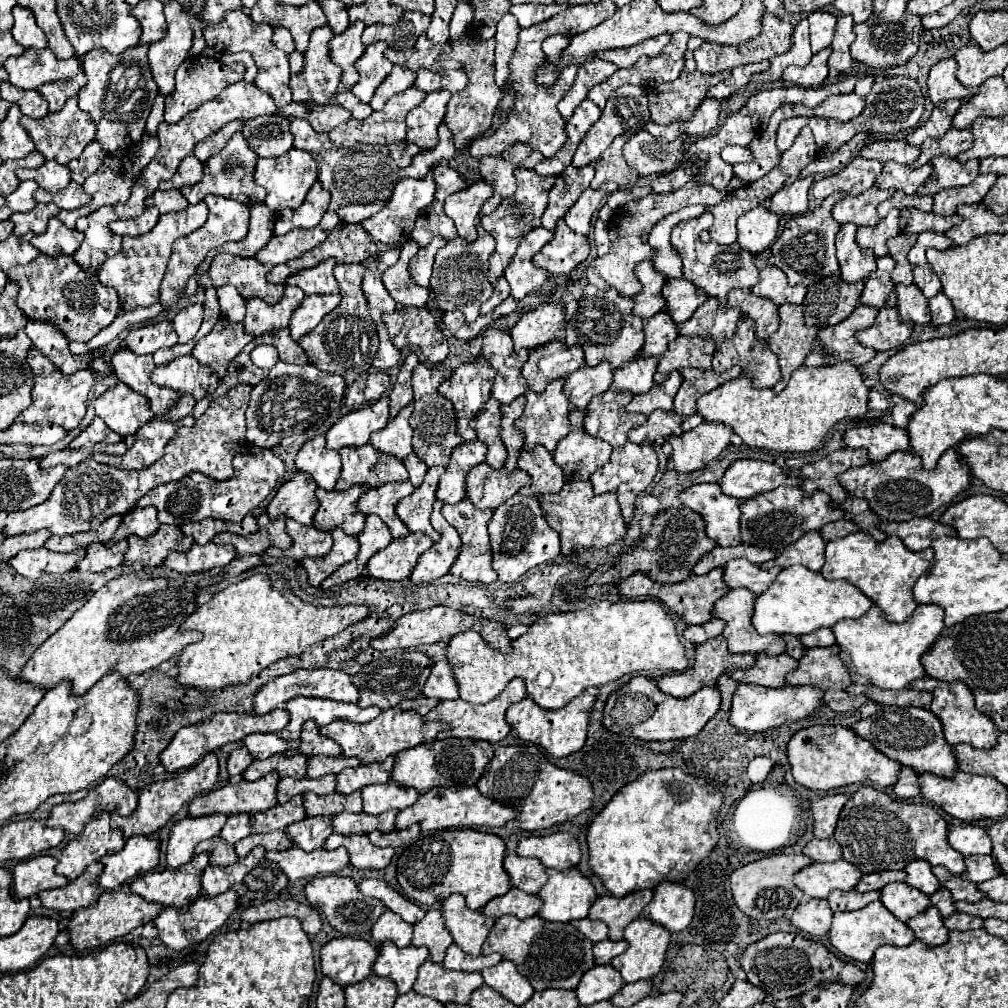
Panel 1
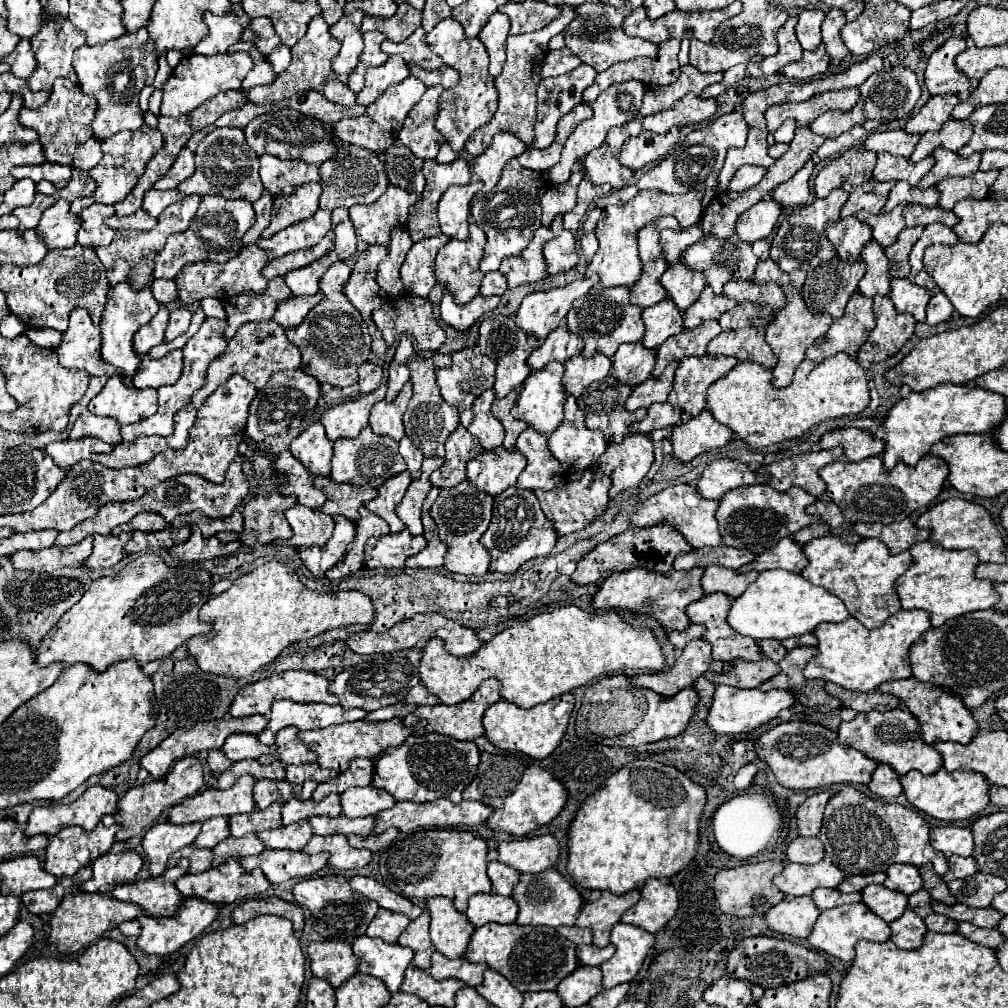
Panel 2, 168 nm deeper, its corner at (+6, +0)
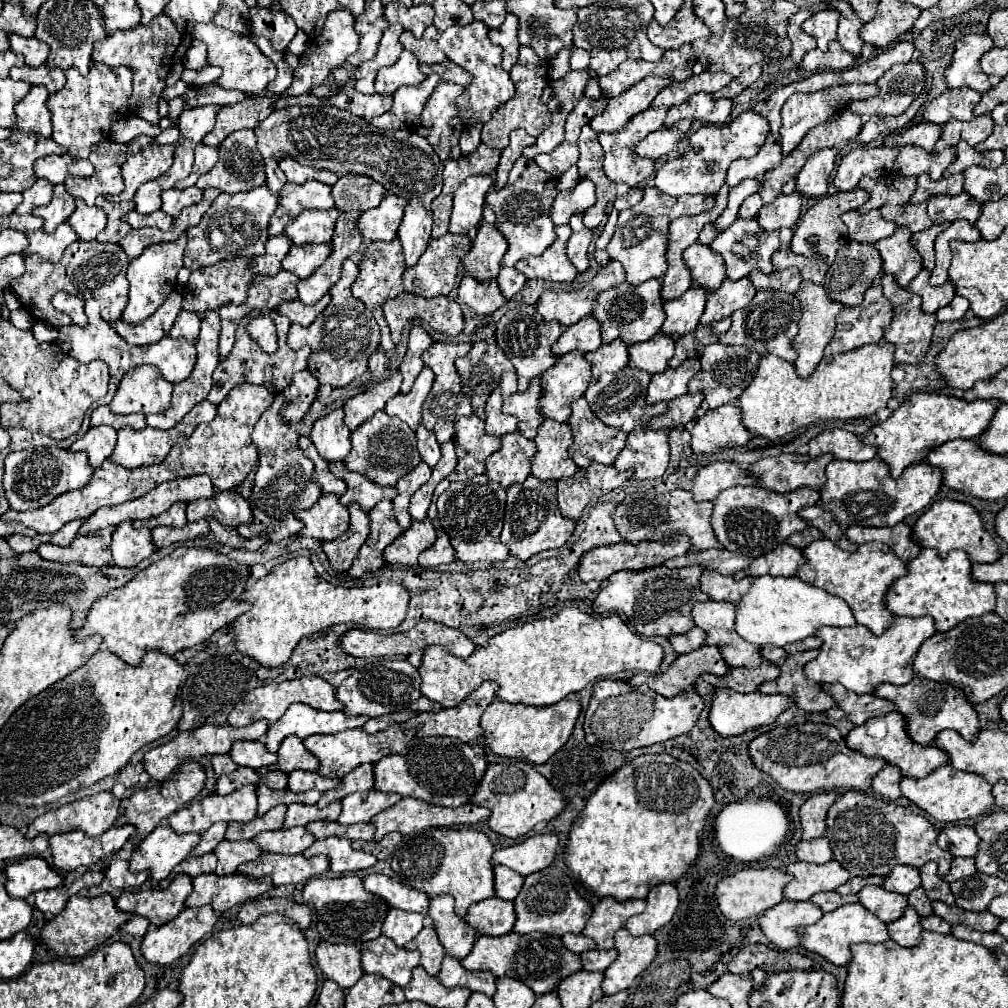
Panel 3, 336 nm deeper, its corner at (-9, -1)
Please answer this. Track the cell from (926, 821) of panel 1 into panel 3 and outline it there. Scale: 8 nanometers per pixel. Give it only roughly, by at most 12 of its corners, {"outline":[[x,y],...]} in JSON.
{"outline":[[861,791],[827,813],[835,859],[855,877],[939,863],[937,829]]}

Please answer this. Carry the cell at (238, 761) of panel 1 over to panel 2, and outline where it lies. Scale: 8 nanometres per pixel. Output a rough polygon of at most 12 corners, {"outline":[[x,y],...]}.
{"outline":[[222,750],[208,752],[212,776],[218,776],[230,766]]}

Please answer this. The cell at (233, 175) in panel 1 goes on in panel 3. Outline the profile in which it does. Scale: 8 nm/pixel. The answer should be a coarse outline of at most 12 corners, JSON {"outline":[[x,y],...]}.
{"outline":[[253,129],[219,145],[217,165],[197,181],[231,195],[265,185]]}

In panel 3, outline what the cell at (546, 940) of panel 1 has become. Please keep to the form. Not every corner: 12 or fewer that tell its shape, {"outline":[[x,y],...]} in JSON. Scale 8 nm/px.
{"outline":[[545,933],[477,937],[461,961],[551,993],[581,955]]}

